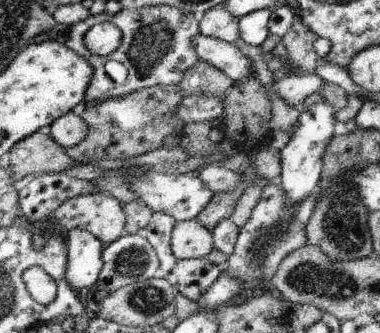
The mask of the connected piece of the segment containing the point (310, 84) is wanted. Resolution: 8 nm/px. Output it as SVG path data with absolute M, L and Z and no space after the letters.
M293 73L285 75L279 81L273 81L272 91L279 95L279 99L287 105L287 107L301 107L303 101L313 95L324 84L321 76L313 73L307 75Z

